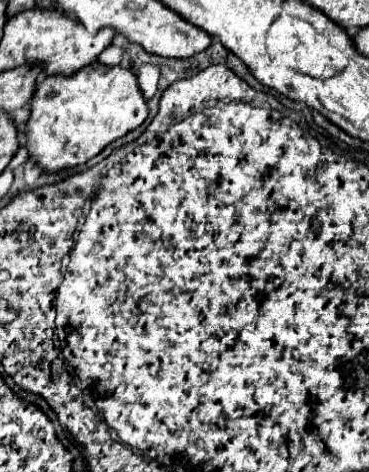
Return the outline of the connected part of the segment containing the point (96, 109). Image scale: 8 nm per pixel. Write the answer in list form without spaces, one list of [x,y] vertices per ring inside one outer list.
[[[98,61],[78,69],[74,75],[52,75],[40,81],[32,99],[32,113],[28,119],[28,151],[44,171],[60,171],[76,167],[96,157],[106,145],[134,131],[148,117],[146,99],[138,87],[136,75],[126,67],[108,67]]]

